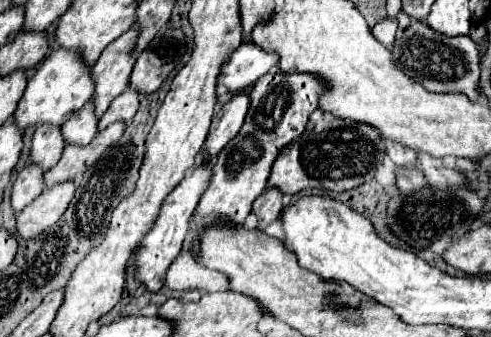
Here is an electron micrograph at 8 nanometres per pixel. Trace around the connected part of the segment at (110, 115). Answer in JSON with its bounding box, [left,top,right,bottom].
[98,88,138,132]

